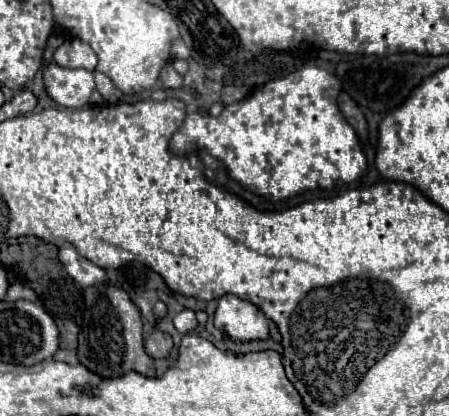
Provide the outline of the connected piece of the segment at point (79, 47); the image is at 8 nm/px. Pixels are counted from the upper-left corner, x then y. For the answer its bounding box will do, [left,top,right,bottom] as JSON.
[55,38,97,72]

